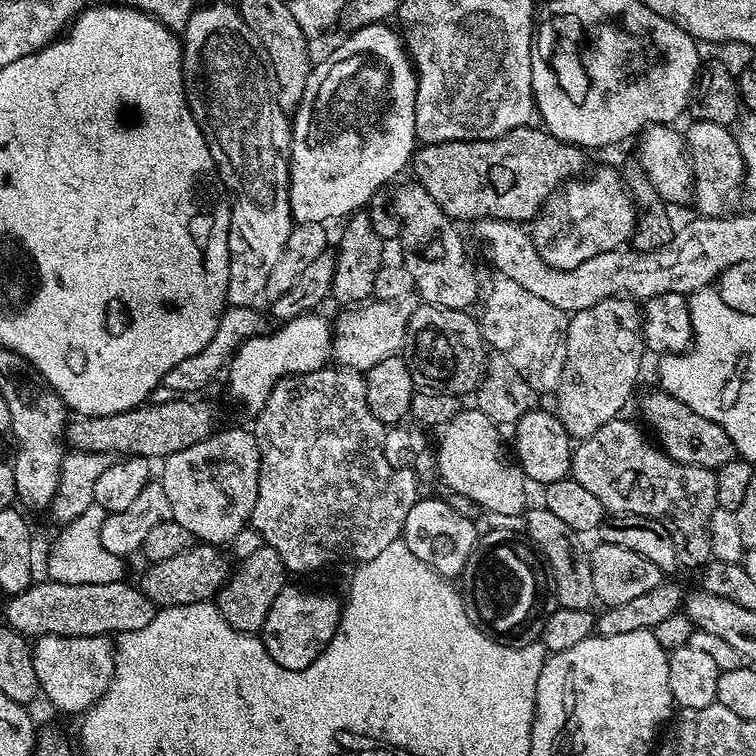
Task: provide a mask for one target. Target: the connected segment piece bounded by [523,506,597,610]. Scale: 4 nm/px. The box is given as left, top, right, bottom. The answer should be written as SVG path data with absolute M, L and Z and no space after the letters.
M543 506L529 507L523 514L526 528L523 535L542 557L550 573L550 584L554 589L554 600L566 610L589 610L597 603L594 594L594 577L590 574L590 562L586 552L576 545L577 533L561 522L550 510Z

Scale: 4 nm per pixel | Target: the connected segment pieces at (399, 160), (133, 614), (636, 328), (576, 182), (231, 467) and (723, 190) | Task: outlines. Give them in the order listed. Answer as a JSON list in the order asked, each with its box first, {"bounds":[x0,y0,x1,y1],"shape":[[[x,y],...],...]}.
[{"bounds":[288,22,418,224],"shape":[[[383,22],[367,24],[356,32],[347,33],[344,41],[325,58],[317,63],[312,69],[310,78],[306,82],[306,94],[300,100],[296,111],[291,113],[290,123],[292,126],[292,157],[288,159],[290,170],[290,210],[292,219],[296,221],[299,216],[304,216],[304,224],[308,222],[308,216],[316,216],[316,222],[324,224],[328,220],[343,221],[358,212],[367,209],[370,198],[382,187],[391,185],[397,179],[400,171],[409,167],[410,161],[418,147],[416,139],[416,123],[414,122],[414,102],[416,101],[416,69],[413,68],[411,59],[404,47],[401,33],[395,27],[387,28]]]},{"bounds":[3,579,158,638],"shape":[[[45,579],[44,584],[33,582],[25,592],[9,595],[4,608],[3,619],[9,628],[19,632],[25,638],[38,636],[108,636],[122,632],[133,632],[150,626],[155,618],[158,605],[135,583],[128,584],[124,580],[115,580],[109,584],[59,584],[56,580]]]},{"bounds":[554,296,646,441],"shape":[[[611,296],[586,310],[571,313],[566,334],[566,366],[562,366],[562,378],[554,393],[554,412],[573,441],[590,438],[598,426],[606,426],[606,422],[623,413],[620,411],[636,388],[643,356],[646,345],[642,312],[635,299]]]},{"bounds":[530,166,638,270],"shape":[[[614,166],[590,172],[565,180],[545,199],[530,221],[530,235],[538,254],[555,268],[570,270],[590,258],[598,258],[598,254],[623,249],[636,230],[638,209],[620,177],[620,168]]]},{"bounds":[158,428,260,546],"shape":[[[228,428],[225,432],[217,430],[202,442],[194,442],[194,446],[186,446],[186,450],[163,457],[161,464],[164,465],[158,468],[158,479],[170,501],[171,519],[178,522],[178,526],[186,526],[199,543],[228,546],[238,530],[249,527],[254,502],[258,502],[260,477],[260,451],[255,431],[248,429],[247,432],[244,428]]]},{"bounds":[686,119,744,218],"shape":[[[693,119],[690,124],[686,131],[686,147],[692,161],[694,208],[704,218],[727,217],[741,199],[744,186],[744,159],[739,139],[731,127],[718,122]]]}]

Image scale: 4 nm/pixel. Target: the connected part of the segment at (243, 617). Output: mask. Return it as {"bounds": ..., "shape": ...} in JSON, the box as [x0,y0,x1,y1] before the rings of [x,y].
{"bounds":[214,547,290,633],"shape":[[[262,547],[254,550],[250,558],[239,561],[234,571],[229,575],[228,581],[222,585],[214,597],[216,609],[230,622],[230,626],[239,632],[259,633],[266,622],[266,614],[270,614],[270,605],[274,598],[289,583],[290,573],[288,567],[282,562],[278,550]]]}

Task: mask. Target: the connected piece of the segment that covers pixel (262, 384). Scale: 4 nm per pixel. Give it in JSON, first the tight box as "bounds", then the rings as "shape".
{"bounds":[226,311,334,413],"shape":[[[311,311],[293,320],[283,321],[277,332],[269,331],[263,336],[250,338],[234,353],[226,369],[228,392],[242,407],[249,408],[249,413],[260,411],[266,398],[270,398],[270,390],[274,390],[283,376],[317,372],[329,363],[334,328],[326,317],[316,315],[320,314]]]}

